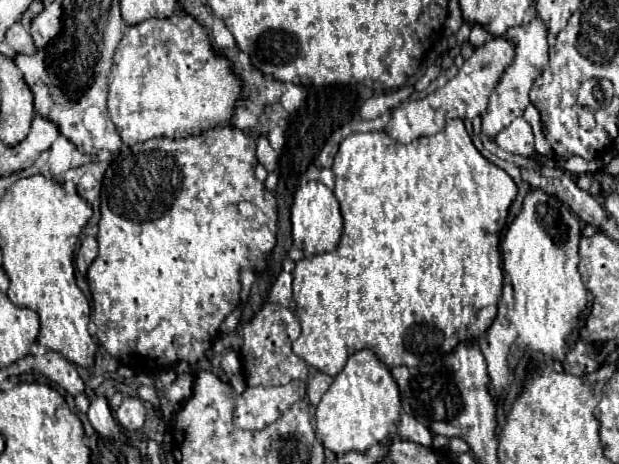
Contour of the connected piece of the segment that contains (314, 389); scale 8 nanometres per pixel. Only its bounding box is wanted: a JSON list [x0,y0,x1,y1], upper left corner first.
[305,372,333,406]

